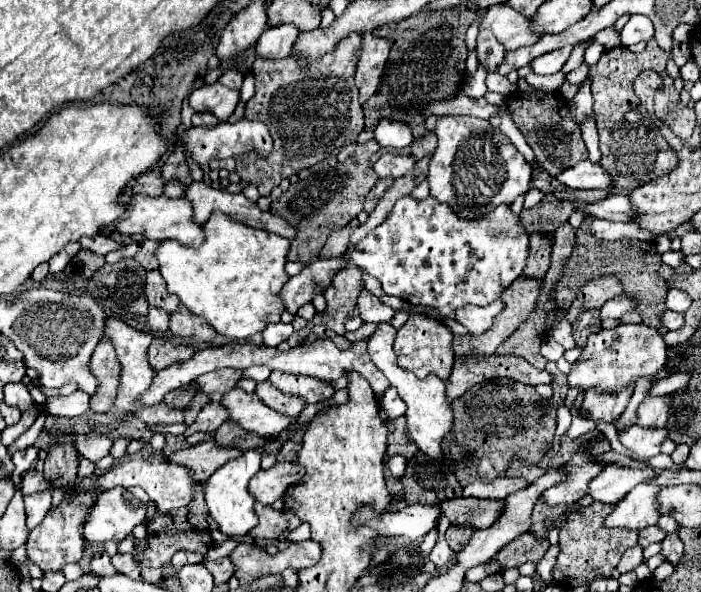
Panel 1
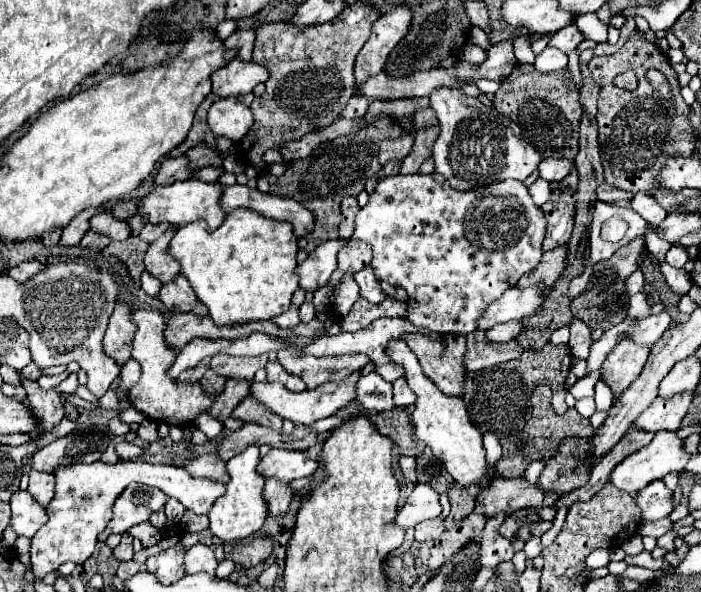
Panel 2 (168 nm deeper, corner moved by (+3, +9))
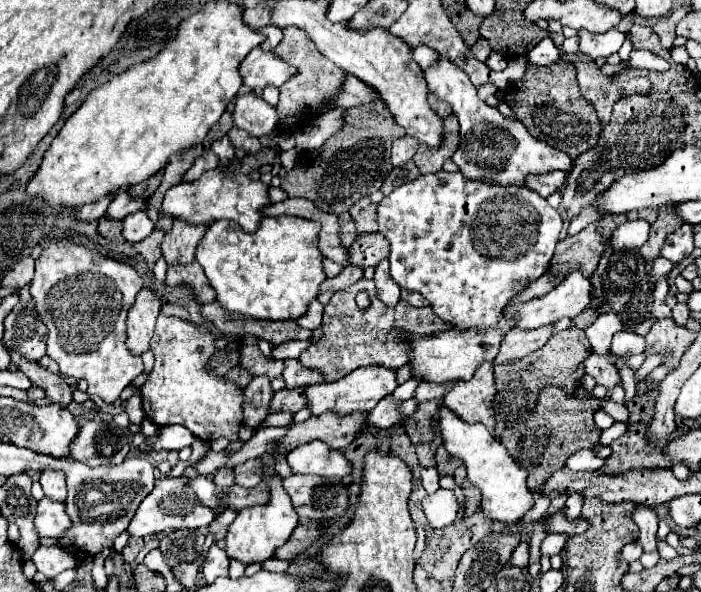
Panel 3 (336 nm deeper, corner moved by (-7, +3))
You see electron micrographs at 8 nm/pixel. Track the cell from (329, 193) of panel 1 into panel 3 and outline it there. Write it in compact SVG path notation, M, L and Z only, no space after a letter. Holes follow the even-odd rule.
M380 100L356 108L348 108L344 112L342 128L334 136L330 136L320 148L302 152L298 156L298 164L292 170L288 170L288 174L282 178L280 188L288 192L290 198L308 198L318 208L338 214L340 228L342 228L340 238L342 244L348 248L358 236L348 210L356 200L360 200L362 196L370 196L382 186L384 178L392 170L390 146L396 138L404 134L406 134L404 128L400 128L394 122L386 104L382 104Z

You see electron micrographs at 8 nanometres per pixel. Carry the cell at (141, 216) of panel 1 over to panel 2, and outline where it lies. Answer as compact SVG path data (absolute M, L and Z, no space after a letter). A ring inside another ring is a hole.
M188 180L188 182L174 182L170 186L154 186L148 192L148 196L140 200L138 214L146 216L150 220L150 224L168 222L174 226L184 226L184 224L190 224L196 220L206 220L208 230L214 232L226 216L218 206L220 194L222 194L222 184L218 184L218 182L206 184L200 180Z

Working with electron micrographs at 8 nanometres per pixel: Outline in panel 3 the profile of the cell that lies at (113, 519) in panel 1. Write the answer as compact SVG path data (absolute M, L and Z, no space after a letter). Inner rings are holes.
M156 478L154 490L142 500L140 508L136 510L136 516L132 518L128 532L132 538L142 538L142 536L150 536L150 534L158 534L158 532L166 532L166 530L180 530L180 528L204 528L214 520L214 514L210 508L204 508L204 504L200 504L196 500L196 496L192 496L192 490L186 486L188 478Z

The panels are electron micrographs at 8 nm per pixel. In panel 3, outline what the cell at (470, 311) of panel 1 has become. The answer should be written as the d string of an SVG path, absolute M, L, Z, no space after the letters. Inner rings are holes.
M576 270L556 290L548 292L548 296L512 306L504 312L504 316L518 318L516 326L524 330L540 328L566 316L570 318L578 316L584 308L590 306L590 294L592 294L590 278Z

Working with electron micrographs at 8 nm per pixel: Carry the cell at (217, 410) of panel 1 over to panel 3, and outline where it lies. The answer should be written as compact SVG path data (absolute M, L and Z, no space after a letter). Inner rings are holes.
M256 376L246 388L244 388L244 424L250 430L256 430L266 416L270 414L270 400L272 400L272 386L268 376Z

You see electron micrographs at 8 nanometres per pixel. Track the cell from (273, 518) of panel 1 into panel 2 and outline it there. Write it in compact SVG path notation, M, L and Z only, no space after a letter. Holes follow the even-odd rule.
M274 478L266 480L264 498L268 504L268 514L270 516L284 516L288 512L290 502L292 502L292 494L294 494L294 490L290 490L288 484L282 484Z

